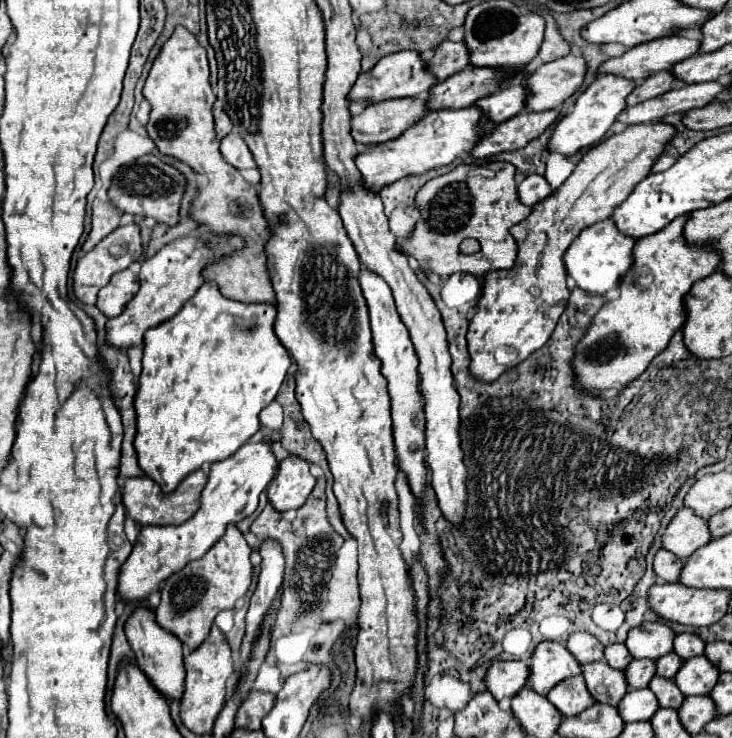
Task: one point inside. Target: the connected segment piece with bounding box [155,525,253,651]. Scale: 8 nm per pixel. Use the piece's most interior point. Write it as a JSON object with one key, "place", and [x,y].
{"place":[190,600]}

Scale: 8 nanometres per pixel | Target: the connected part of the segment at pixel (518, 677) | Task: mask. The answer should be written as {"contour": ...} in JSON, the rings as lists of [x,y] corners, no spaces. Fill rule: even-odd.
{"contour":[[[493,661],[487,669],[487,689],[489,693],[501,701],[503,697],[517,695],[529,677],[529,667],[523,661]]]}

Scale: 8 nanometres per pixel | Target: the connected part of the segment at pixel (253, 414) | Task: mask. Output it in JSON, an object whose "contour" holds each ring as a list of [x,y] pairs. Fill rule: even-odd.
{"contour":[[[207,281],[175,317],[145,333],[143,371],[135,393],[135,449],[141,469],[163,493],[173,493],[173,489],[177,489],[189,473],[201,469],[203,463],[215,463],[229,457],[261,429],[259,413],[275,399],[291,365],[287,349],[273,333],[275,317],[277,309],[273,305],[247,305],[227,299],[213,281]]]}

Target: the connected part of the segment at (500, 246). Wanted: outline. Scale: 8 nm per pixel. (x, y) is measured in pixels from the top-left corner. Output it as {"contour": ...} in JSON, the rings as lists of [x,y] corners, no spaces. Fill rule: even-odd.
{"contour":[[[503,163],[495,177],[471,177],[469,165],[459,165],[447,175],[431,179],[415,197],[419,219],[409,239],[397,245],[399,253],[417,259],[421,271],[437,277],[451,277],[453,273],[469,273],[483,277],[489,271],[511,269],[515,265],[515,239],[509,229],[529,217],[531,207],[523,205],[517,197],[515,167]],[[463,239],[477,239],[481,249],[465,255],[459,245]]]}

